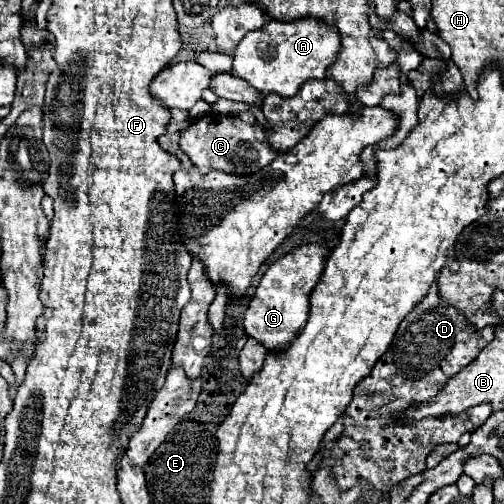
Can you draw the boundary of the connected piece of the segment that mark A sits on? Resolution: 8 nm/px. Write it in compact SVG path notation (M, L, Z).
M269 21L263 29L247 33L235 49L233 75L245 79L261 95L277 93L283 99L295 97L309 79L325 79L327 65L335 63L339 53L339 33L321 21Z

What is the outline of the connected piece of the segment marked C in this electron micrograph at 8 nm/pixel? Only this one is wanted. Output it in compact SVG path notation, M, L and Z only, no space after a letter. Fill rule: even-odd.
M205 115L199 121L191 123L189 129L181 131L181 149L187 153L191 163L199 169L199 173L209 173L211 169L235 173L235 175L251 175L259 173L259 169L267 167L277 155L275 149L265 139L265 127L255 123L243 123L239 117L225 117L225 115Z

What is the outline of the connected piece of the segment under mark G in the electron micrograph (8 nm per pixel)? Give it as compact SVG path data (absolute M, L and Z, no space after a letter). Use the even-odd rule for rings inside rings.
M301 245L293 249L291 253L283 255L277 259L267 273L263 275L247 311L245 311L245 331L249 337L255 341L263 343L269 353L275 353L275 349L283 349L299 329L307 323L307 313L309 313L309 293L317 285L323 265L325 265L325 253L329 251L327 245Z

